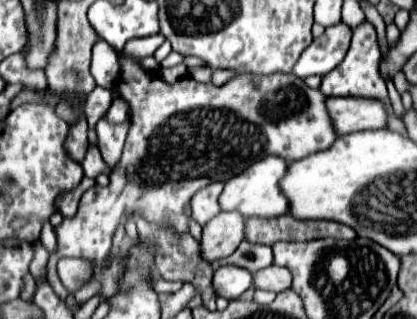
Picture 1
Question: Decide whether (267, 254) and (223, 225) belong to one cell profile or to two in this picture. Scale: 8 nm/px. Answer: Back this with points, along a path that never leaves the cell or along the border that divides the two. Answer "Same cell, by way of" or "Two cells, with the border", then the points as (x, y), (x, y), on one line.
Two cells, with the border (217, 265), (217, 263), (221, 259), (224, 259), (225, 257), (232, 255), (244, 240)

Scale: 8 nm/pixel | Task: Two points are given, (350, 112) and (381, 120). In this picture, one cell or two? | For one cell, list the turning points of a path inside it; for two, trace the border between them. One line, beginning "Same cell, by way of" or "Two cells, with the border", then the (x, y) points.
Same cell, by way of (364, 113)

